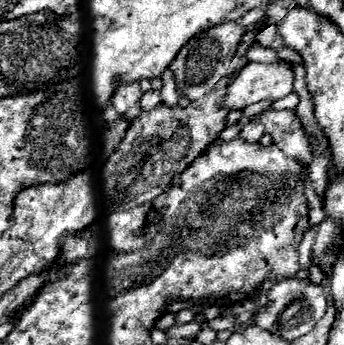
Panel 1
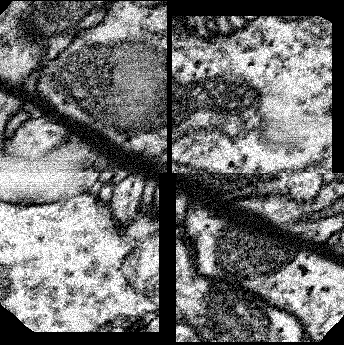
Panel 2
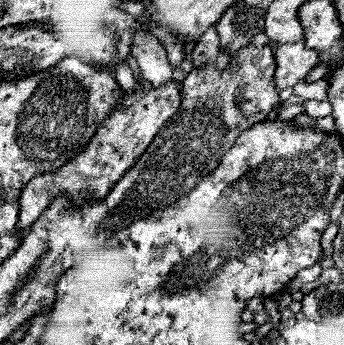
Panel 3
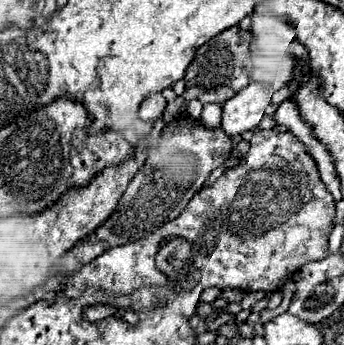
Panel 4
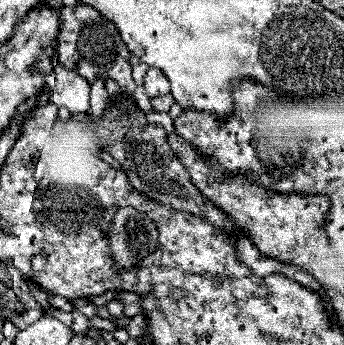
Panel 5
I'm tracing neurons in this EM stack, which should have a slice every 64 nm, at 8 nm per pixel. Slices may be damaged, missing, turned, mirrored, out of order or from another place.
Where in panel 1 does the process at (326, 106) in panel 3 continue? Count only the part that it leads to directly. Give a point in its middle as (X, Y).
(284, 124)

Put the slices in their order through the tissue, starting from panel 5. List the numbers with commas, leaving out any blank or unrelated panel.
5, 4, 1, 2, 3

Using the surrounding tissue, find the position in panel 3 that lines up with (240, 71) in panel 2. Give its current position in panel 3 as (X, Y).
(192, 303)

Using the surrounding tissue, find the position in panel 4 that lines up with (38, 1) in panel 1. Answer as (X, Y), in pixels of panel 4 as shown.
(1, 26)

